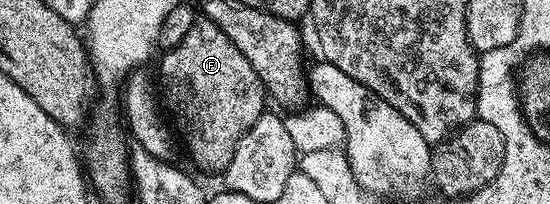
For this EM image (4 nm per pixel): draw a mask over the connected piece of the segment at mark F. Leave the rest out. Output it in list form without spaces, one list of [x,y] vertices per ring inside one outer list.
[[[207,16],[194,22],[180,44],[165,49],[160,55],[160,86],[164,89],[164,102],[172,113],[171,125],[177,135],[180,133],[193,164],[208,174],[219,175],[228,169],[230,160],[234,160],[238,140],[242,140],[242,136],[246,136],[260,115],[265,113],[266,91],[258,72],[254,72],[250,60],[242,56],[232,38]]]

